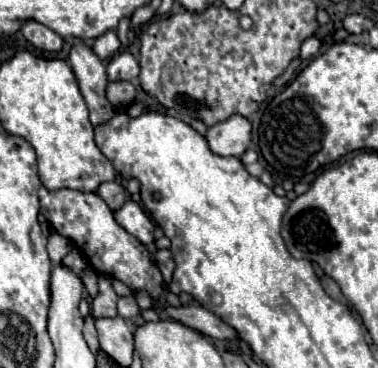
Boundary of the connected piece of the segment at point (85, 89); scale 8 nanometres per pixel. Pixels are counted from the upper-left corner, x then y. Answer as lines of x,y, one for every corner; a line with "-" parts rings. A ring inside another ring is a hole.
73,38
73,46
69,52
69,64
75,72
81,94
87,102
91,124
93,126
103,124
115,112
113,106
109,104
109,100
105,100
107,74
105,74
103,62
83,40

